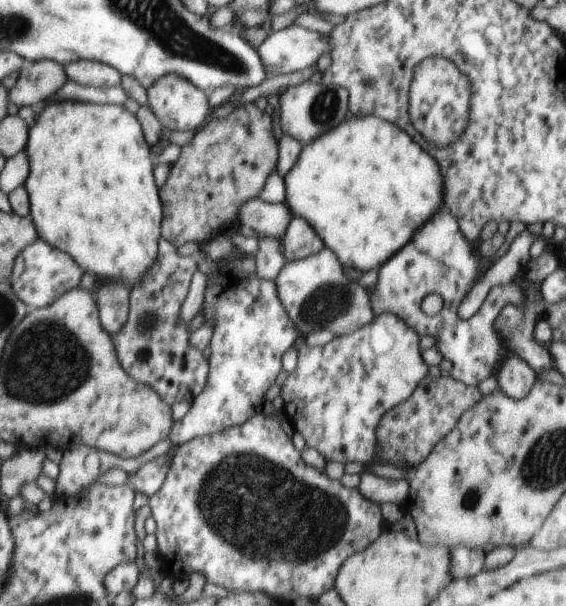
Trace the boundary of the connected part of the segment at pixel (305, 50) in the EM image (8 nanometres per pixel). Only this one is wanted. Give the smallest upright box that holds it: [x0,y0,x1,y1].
[257,25,331,76]

